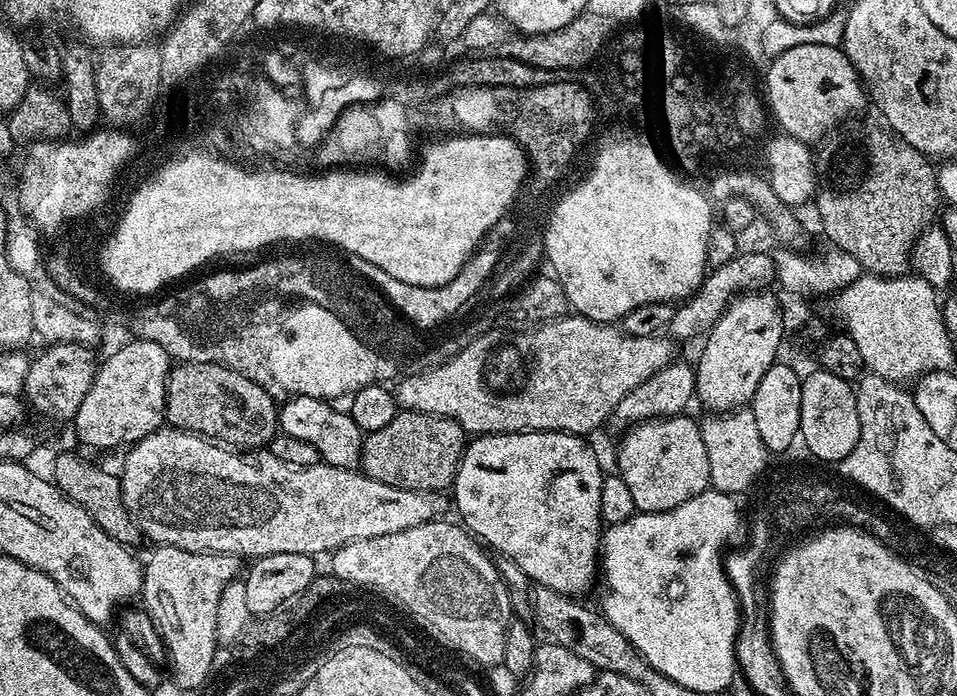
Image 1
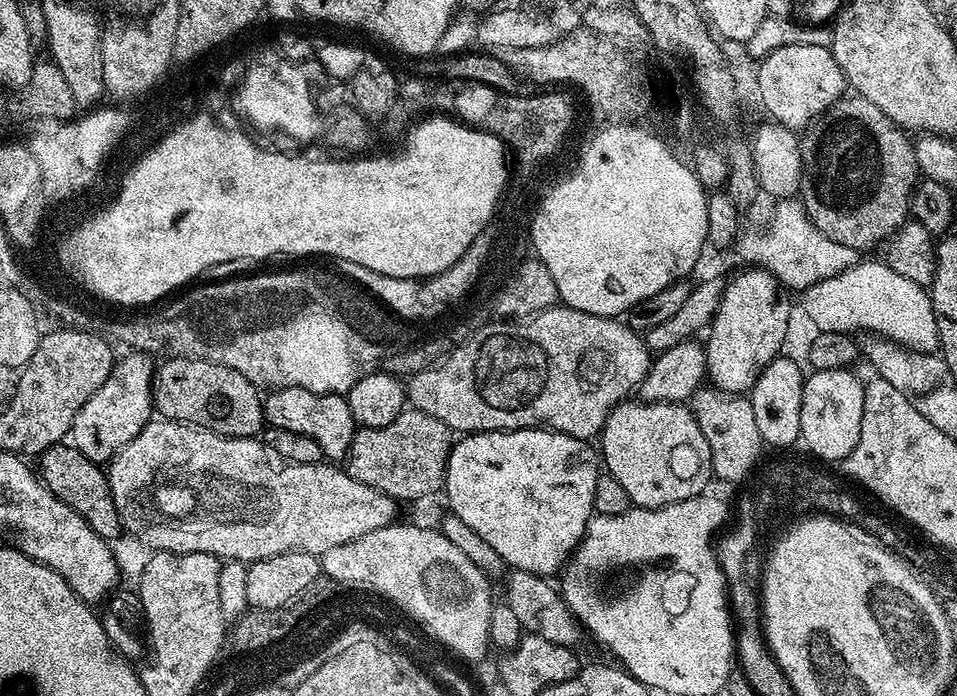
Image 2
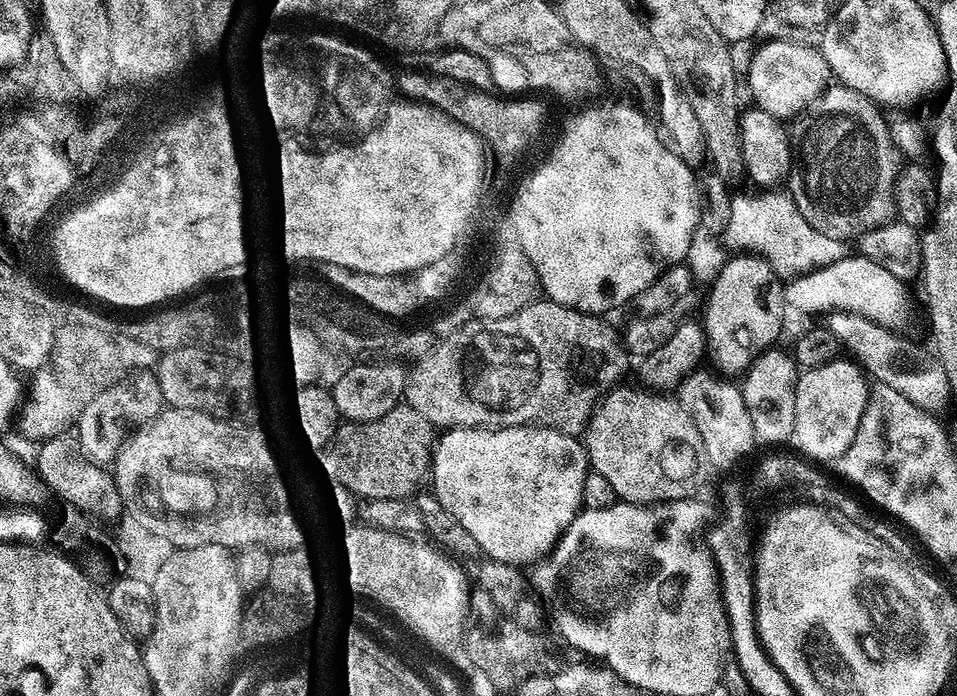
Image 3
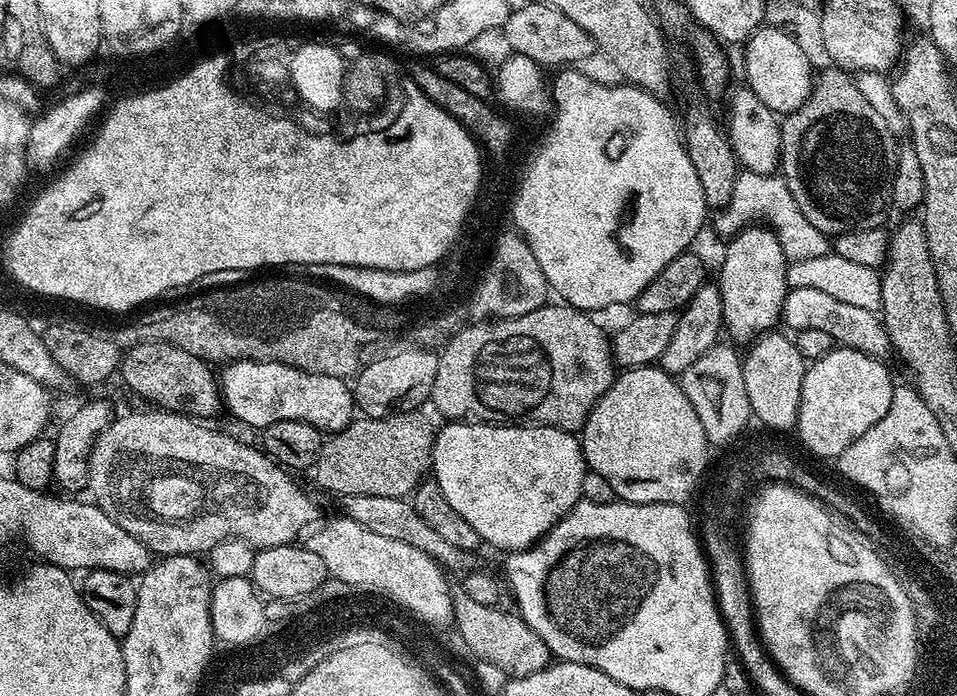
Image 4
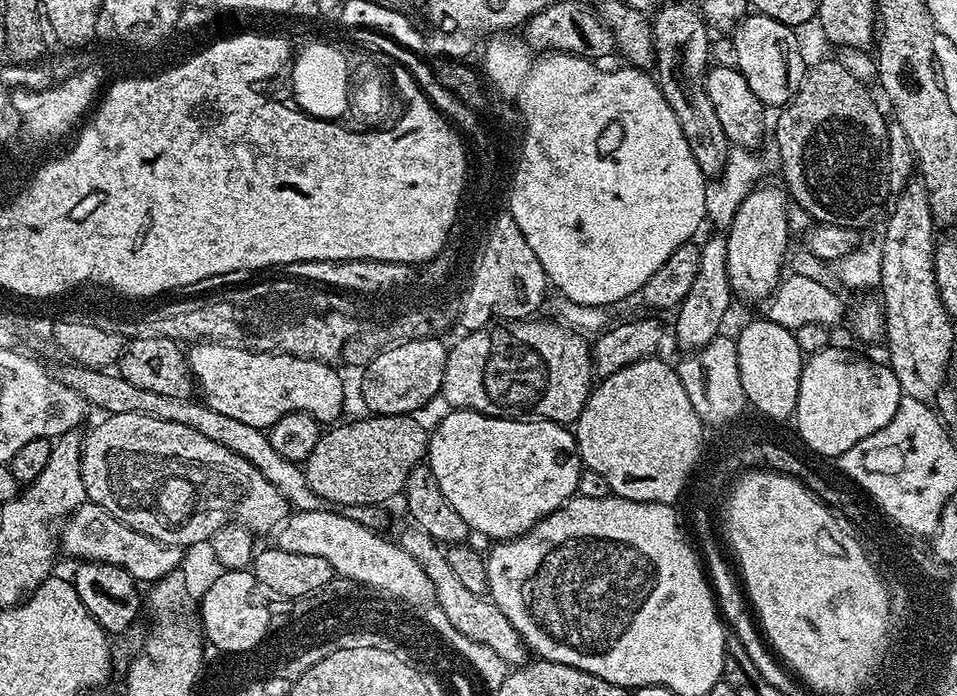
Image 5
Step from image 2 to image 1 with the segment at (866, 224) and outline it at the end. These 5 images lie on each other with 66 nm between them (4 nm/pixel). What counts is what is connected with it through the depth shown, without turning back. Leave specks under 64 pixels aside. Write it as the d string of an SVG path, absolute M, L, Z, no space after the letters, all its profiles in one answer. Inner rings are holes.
M851 124L833 131L823 145L825 148L818 152L814 160L818 177L814 205L820 215L820 224L824 227L824 236L831 247L840 248L856 258L865 273L874 276L909 275L912 248L925 228L933 223L936 200L938 202L941 199L937 188L937 169L929 157L914 150L914 146L900 139L887 127Z

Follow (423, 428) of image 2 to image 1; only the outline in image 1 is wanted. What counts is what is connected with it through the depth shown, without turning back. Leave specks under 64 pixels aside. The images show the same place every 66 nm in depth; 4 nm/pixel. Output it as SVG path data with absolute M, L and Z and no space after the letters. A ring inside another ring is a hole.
M402 410L391 420L390 426L365 435L360 468L365 476L386 485L419 492L442 492L455 481L465 447L466 433L460 424L438 424L436 415Z

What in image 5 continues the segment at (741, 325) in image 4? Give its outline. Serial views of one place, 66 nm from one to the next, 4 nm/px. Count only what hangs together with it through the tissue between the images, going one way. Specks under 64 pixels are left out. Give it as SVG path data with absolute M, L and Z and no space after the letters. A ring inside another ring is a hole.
M766 182L753 188L738 206L731 224L726 228L726 270L730 278L732 295L737 301L767 301L780 283L782 273L785 271L783 268L786 268L786 257L789 255L789 209L790 197L787 191L783 187L775 188Z

